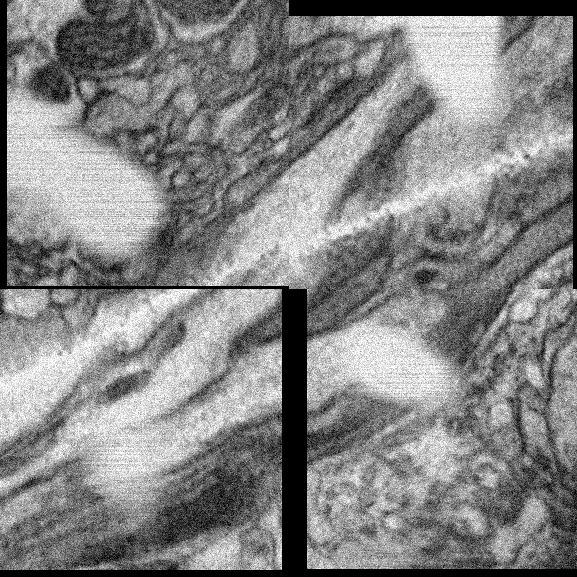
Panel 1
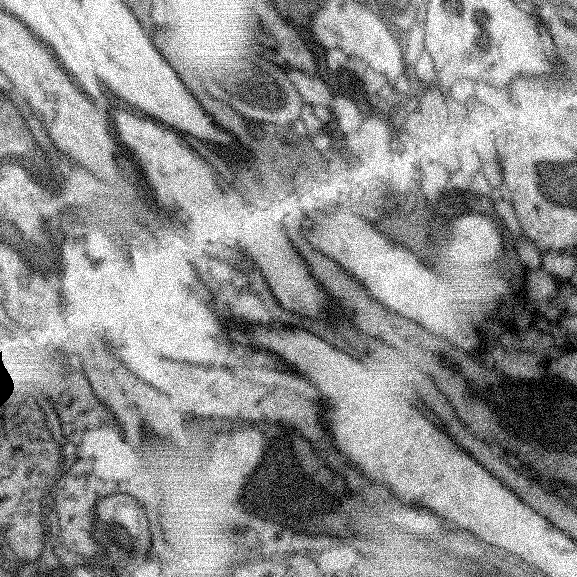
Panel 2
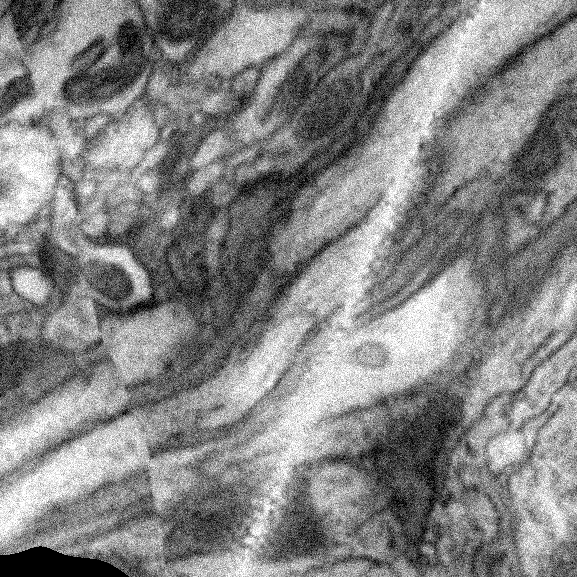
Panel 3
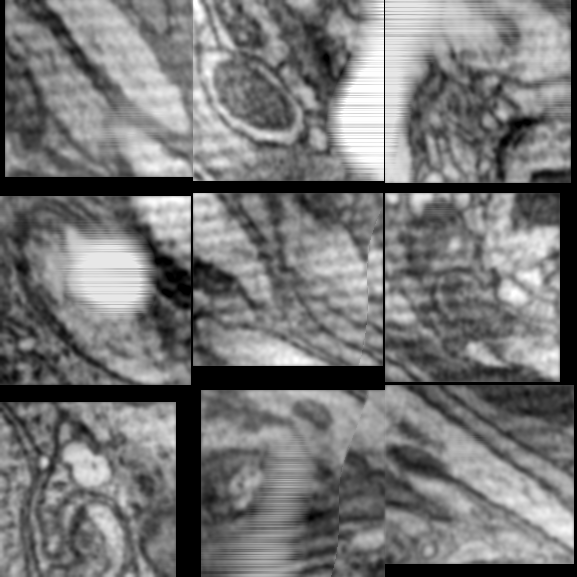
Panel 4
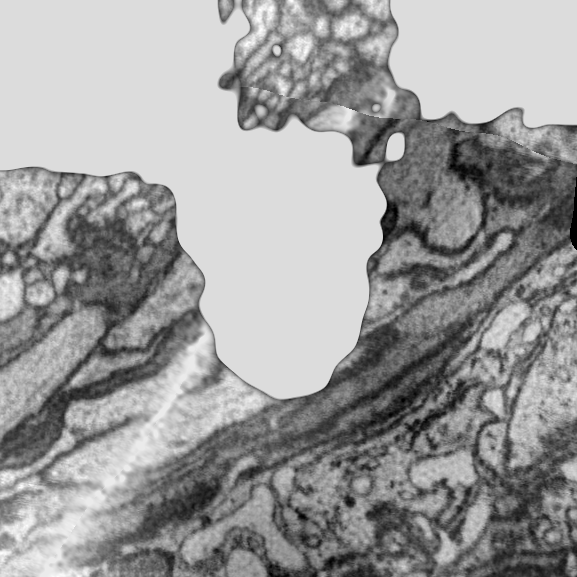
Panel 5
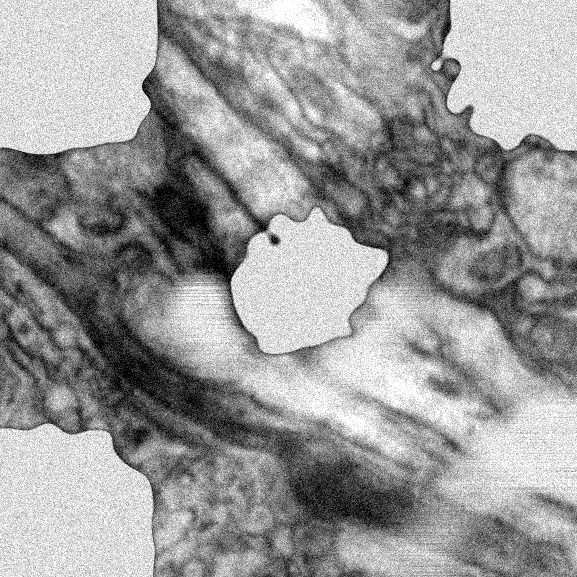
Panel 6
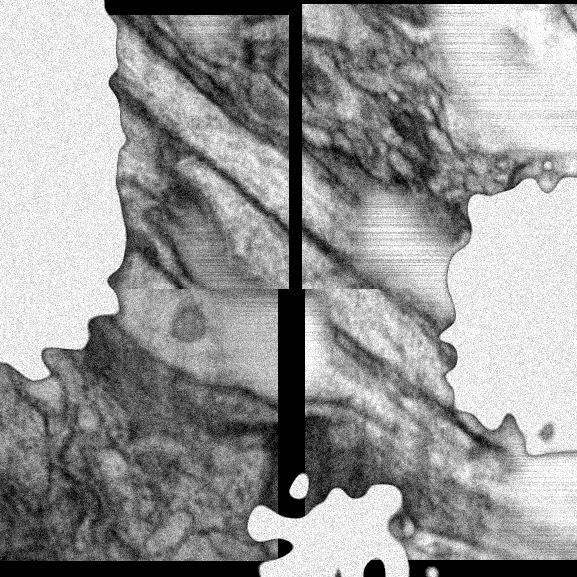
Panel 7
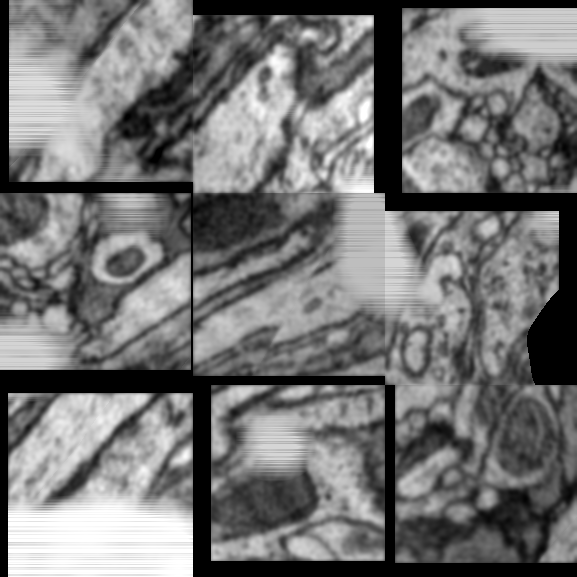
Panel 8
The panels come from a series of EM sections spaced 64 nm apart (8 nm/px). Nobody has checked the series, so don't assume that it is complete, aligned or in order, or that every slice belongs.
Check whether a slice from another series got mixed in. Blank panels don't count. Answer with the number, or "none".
none

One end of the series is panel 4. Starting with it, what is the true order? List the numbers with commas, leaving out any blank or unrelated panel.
4, 2, 8, 3, 7, 6, 1, 5

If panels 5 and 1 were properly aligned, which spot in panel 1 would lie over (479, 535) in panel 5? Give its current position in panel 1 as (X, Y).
(538, 521)

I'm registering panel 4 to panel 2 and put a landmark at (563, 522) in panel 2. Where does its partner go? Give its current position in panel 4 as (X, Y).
(559, 482)

